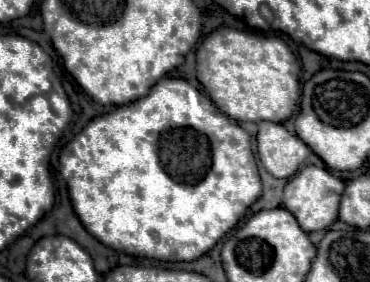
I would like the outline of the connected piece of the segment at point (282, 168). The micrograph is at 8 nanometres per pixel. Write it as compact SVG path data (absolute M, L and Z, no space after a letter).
M260 122L258 128L260 162L274 178L290 178L310 154L308 144L276 122Z

